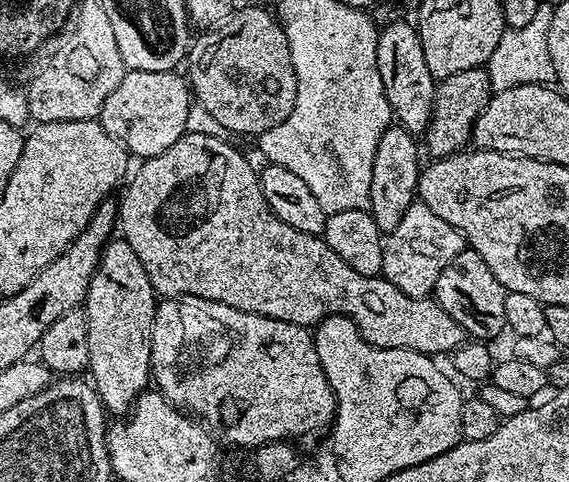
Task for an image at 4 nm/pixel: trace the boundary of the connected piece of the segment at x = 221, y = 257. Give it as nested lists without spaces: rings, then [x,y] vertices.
[[[199,132],[186,133],[183,137],[179,137],[179,141],[175,141],[175,145],[171,145],[171,149],[163,149],[163,153],[144,160],[140,164],[142,167],[137,172],[135,172],[136,170],[132,172],[132,175],[134,174],[133,180],[131,180],[131,175],[128,182],[124,184],[124,187],[126,186],[125,192],[123,192],[124,187],[120,192],[120,238],[125,239],[127,245],[131,245],[131,249],[135,249],[135,257],[139,257],[139,261],[143,261],[143,269],[147,269],[147,277],[158,296],[190,295],[191,297],[203,297],[211,301],[219,301],[223,305],[231,305],[235,309],[243,309],[247,313],[266,315],[284,323],[294,323],[307,328],[312,328],[329,315],[345,315],[358,327],[361,337],[373,346],[385,347],[386,349],[405,347],[407,350],[414,350],[415,353],[432,357],[440,357],[439,355],[445,354],[445,356],[448,356],[456,351],[462,343],[466,342],[467,336],[463,325],[459,325],[459,321],[455,321],[455,317],[451,317],[451,313],[447,313],[447,309],[438,305],[436,298],[416,299],[415,297],[407,297],[407,293],[403,293],[403,289],[391,285],[391,281],[387,281],[384,277],[355,273],[355,269],[351,269],[351,265],[347,265],[347,261],[343,261],[343,257],[339,257],[339,253],[335,253],[335,249],[327,246],[322,236],[303,233],[299,229],[291,229],[291,225],[287,225],[287,221],[279,221],[279,217],[275,217],[275,213],[267,205],[267,197],[263,197],[261,180],[255,167],[253,171],[252,165],[231,144],[232,142],[219,137],[204,136],[203,133]]]

